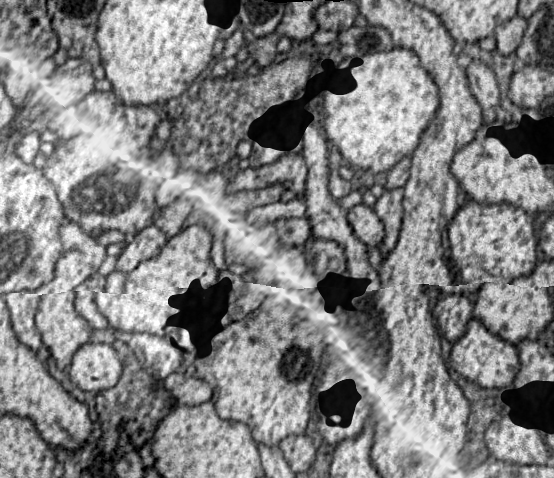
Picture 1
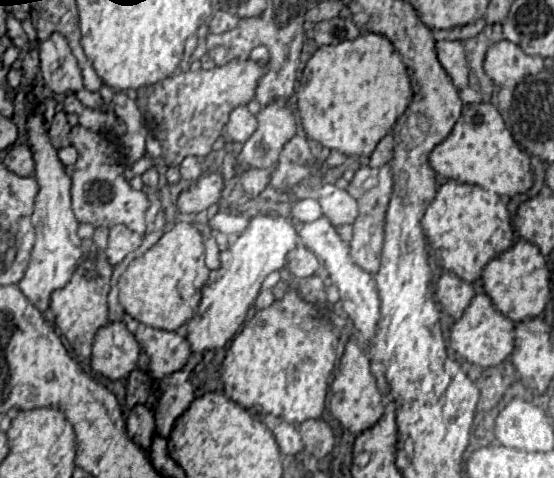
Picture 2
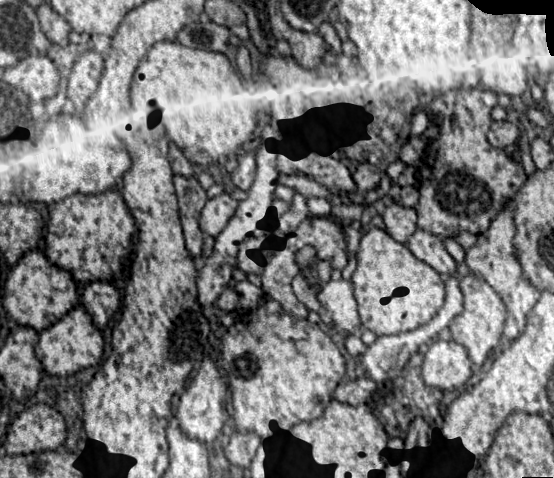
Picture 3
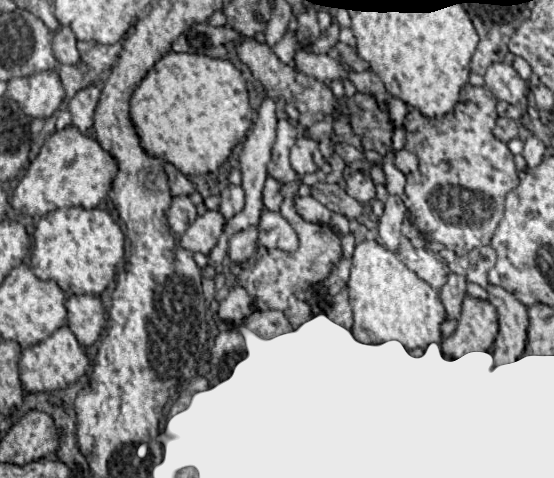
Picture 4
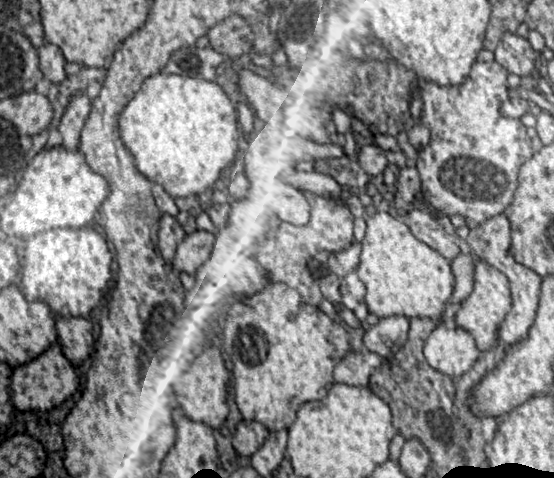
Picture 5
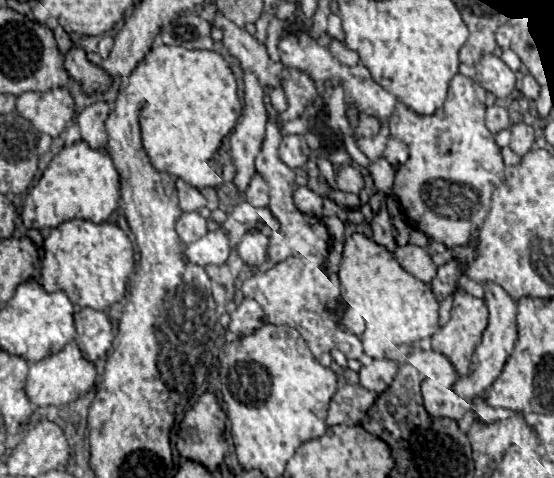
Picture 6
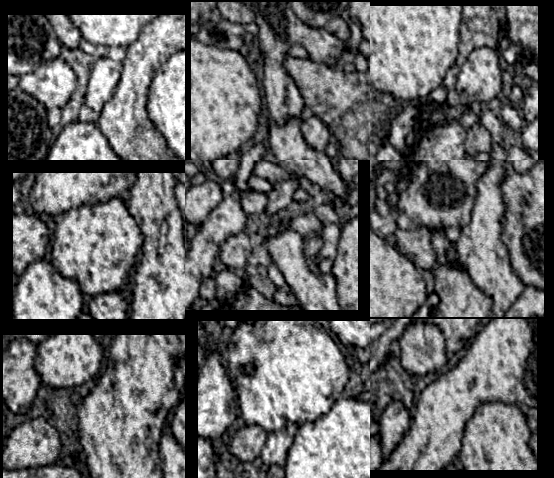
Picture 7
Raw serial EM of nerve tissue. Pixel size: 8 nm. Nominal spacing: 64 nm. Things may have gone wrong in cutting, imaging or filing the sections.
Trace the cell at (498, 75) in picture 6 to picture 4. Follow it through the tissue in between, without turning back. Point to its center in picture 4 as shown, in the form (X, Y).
(508, 86)

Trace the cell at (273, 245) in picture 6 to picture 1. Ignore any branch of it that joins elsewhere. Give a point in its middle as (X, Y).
(291, 234)

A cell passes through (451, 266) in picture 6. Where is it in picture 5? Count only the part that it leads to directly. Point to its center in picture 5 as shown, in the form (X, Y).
(464, 265)

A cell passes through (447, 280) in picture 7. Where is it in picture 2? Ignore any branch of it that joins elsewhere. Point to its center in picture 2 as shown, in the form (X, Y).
(80, 309)

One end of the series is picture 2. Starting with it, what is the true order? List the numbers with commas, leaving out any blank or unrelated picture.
2, 7, 3, 1, 5, 4, 6

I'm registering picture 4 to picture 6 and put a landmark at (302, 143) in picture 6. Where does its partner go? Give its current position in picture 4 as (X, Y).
(313, 153)

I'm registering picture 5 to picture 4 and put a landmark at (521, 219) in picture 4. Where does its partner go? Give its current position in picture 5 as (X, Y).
(534, 195)

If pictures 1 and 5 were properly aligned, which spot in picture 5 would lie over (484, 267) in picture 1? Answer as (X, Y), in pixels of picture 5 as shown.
(76, 287)

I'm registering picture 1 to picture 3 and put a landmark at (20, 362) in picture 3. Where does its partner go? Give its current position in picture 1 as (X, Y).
(531, 369)

